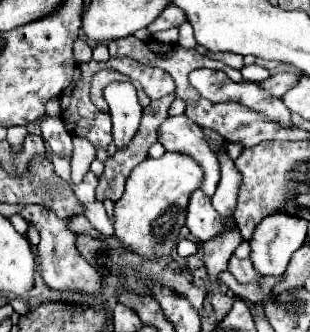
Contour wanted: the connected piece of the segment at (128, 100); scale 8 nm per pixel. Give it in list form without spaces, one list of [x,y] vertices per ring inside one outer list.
[[[112,82],[104,88],[104,98],[110,106],[114,144],[122,148],[134,138],[142,118],[136,88],[130,82]]]

